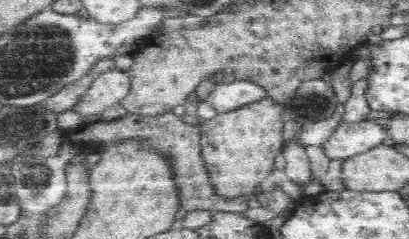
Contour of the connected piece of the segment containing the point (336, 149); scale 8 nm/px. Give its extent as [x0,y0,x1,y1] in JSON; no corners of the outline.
[321,121,389,161]

